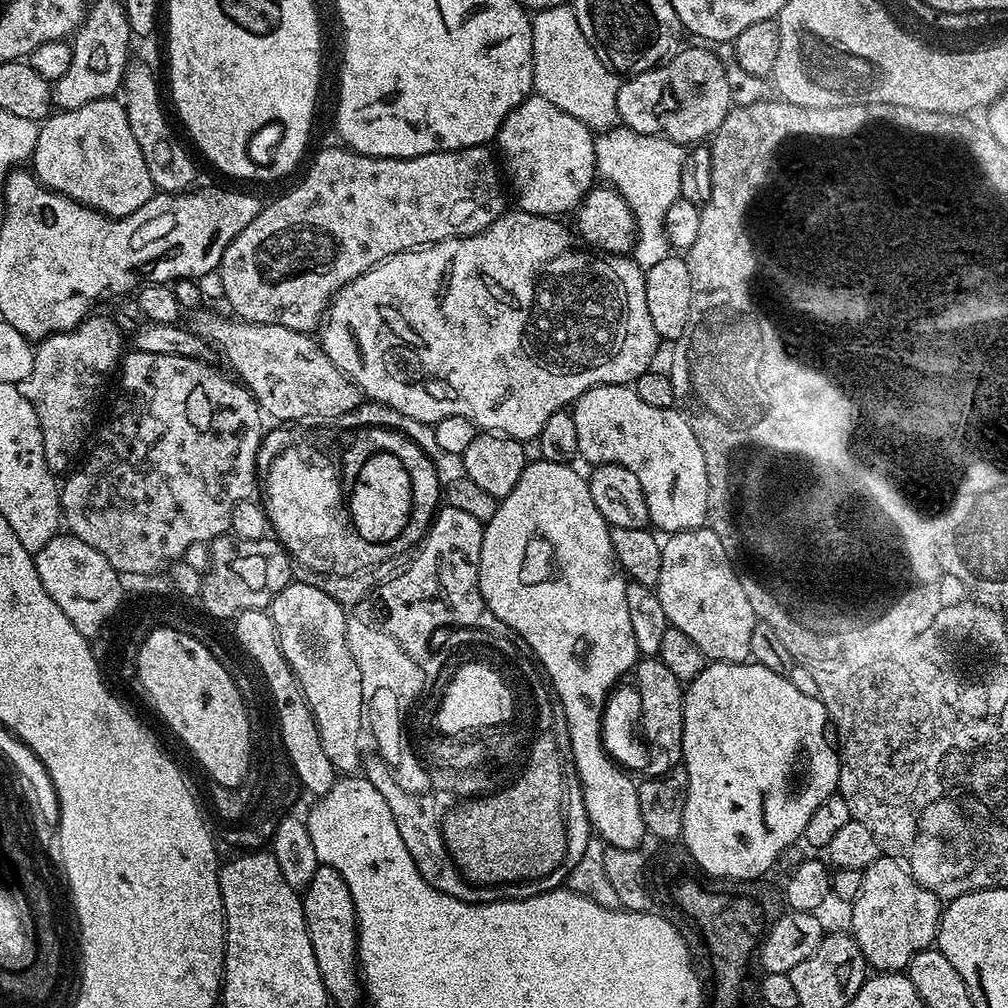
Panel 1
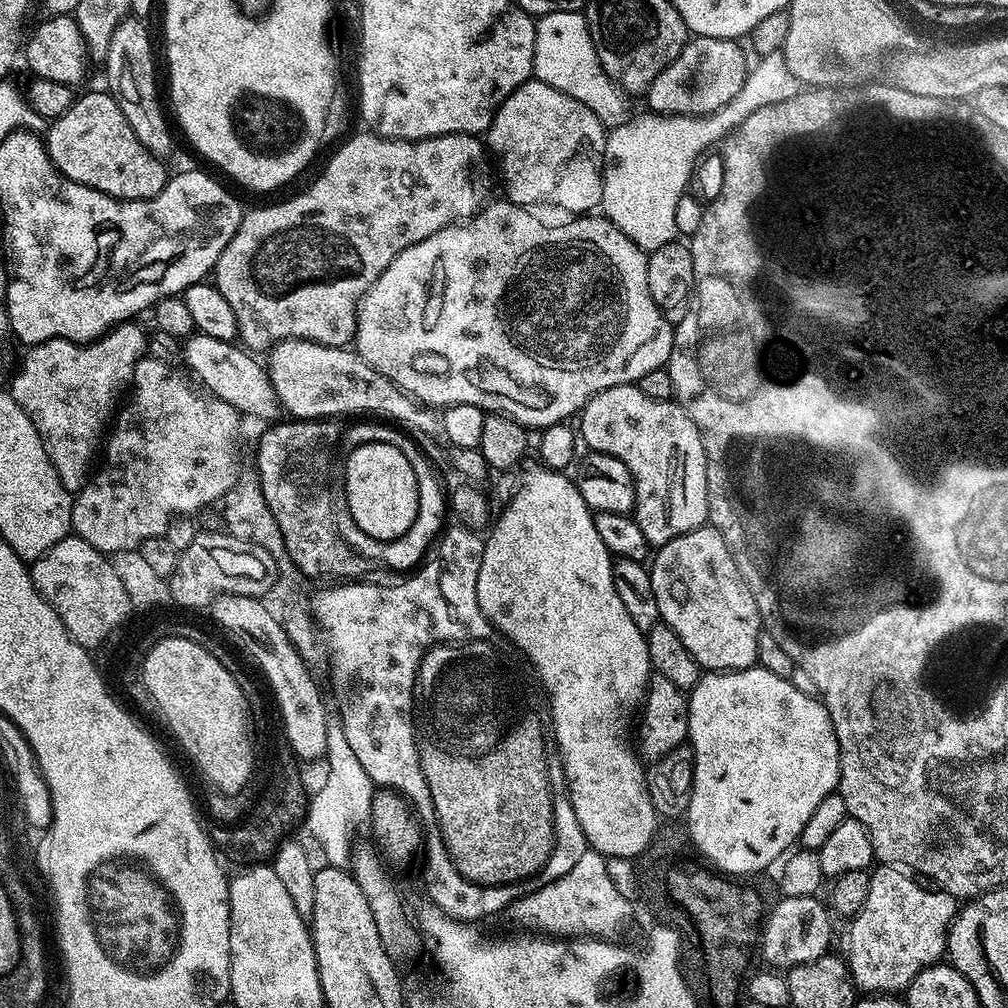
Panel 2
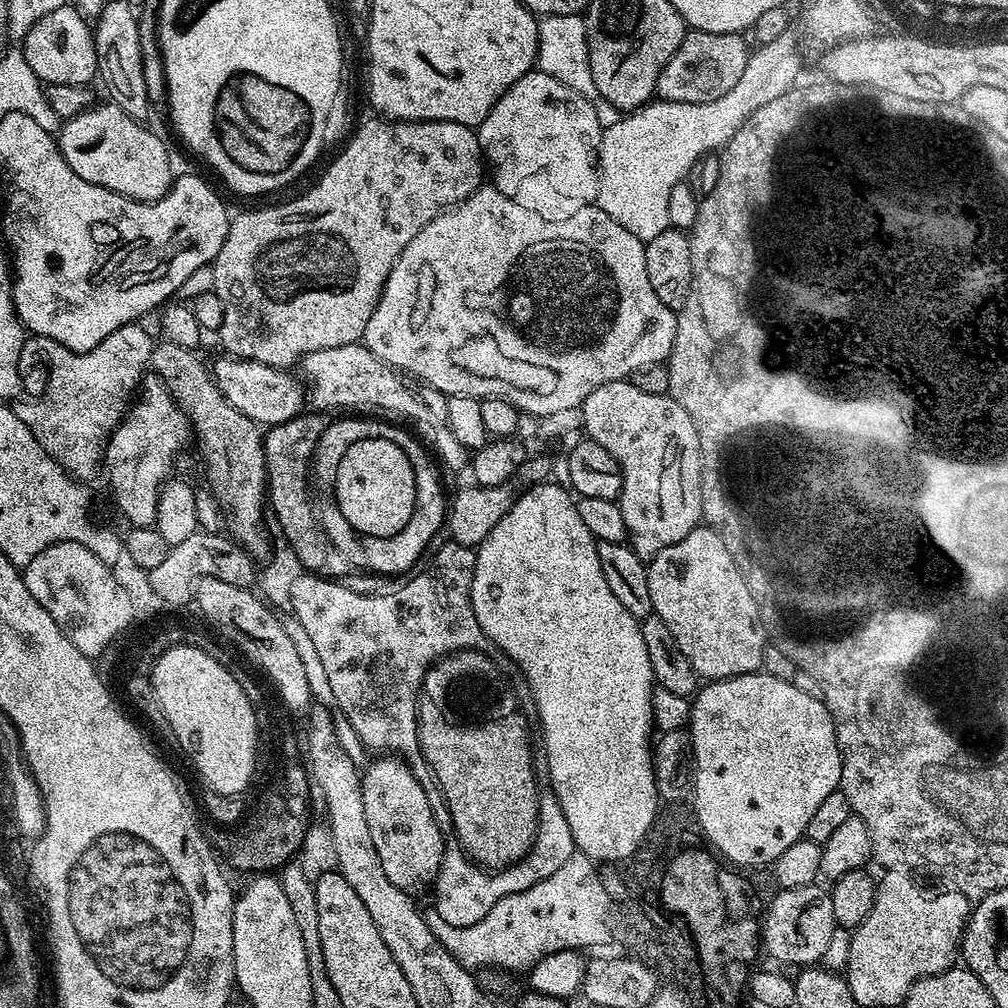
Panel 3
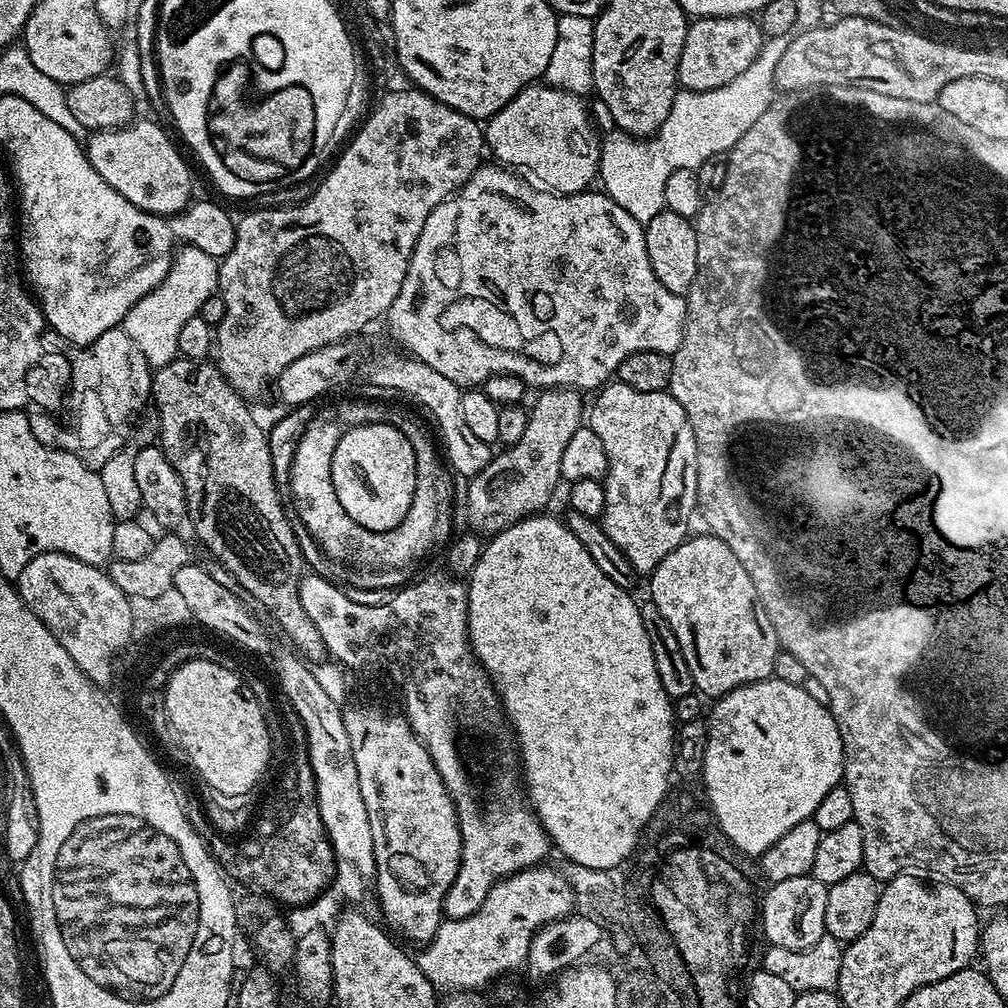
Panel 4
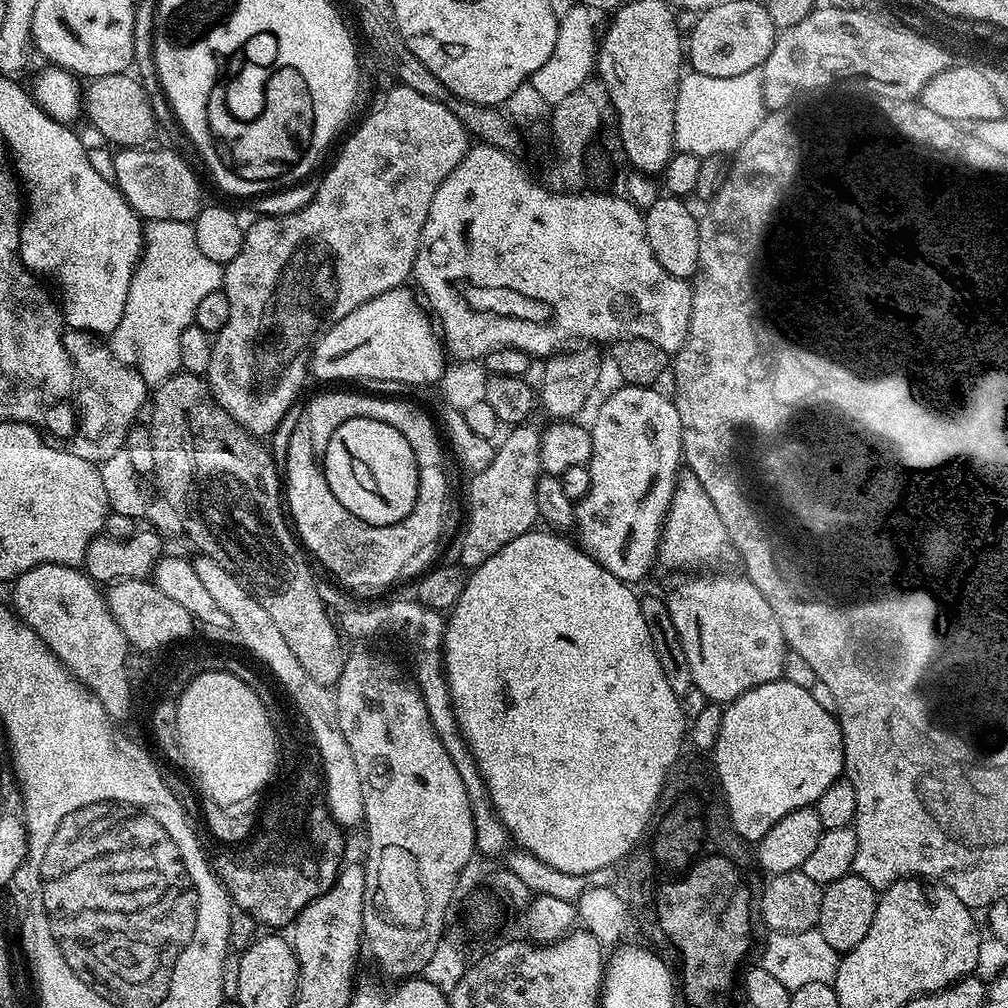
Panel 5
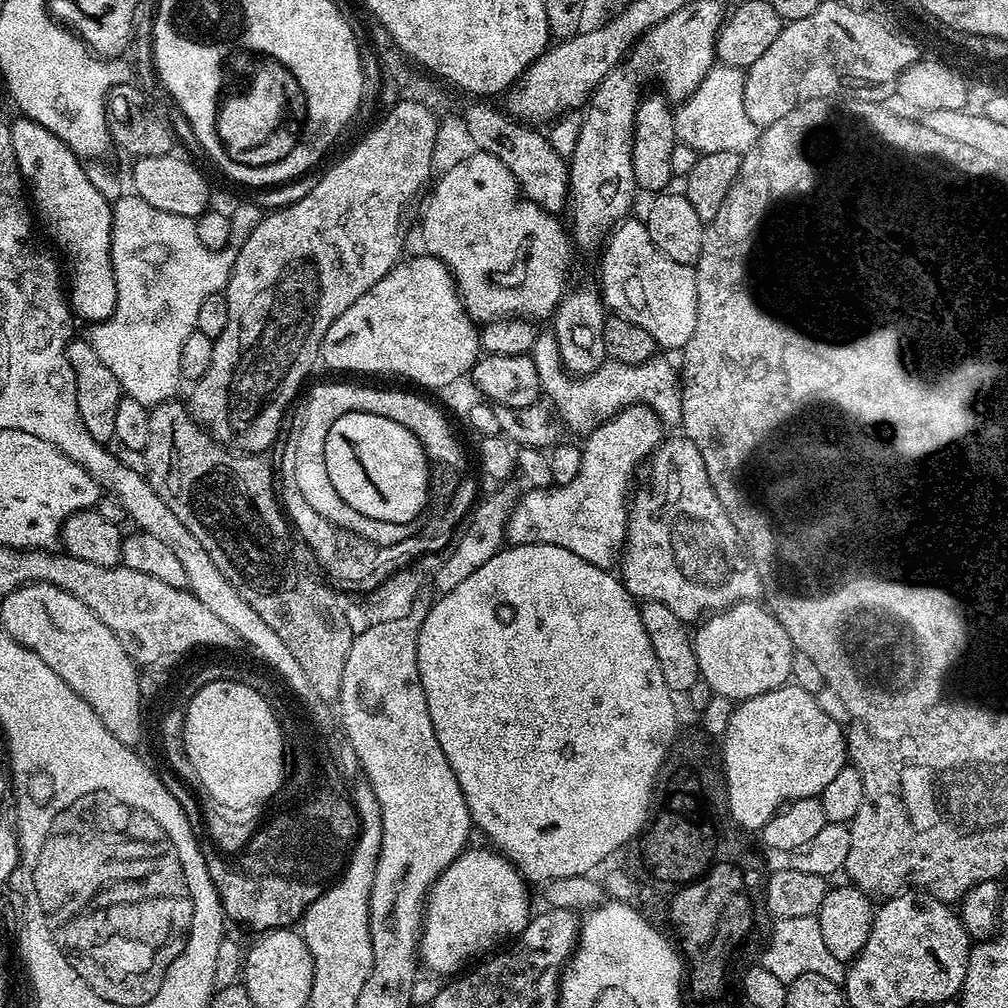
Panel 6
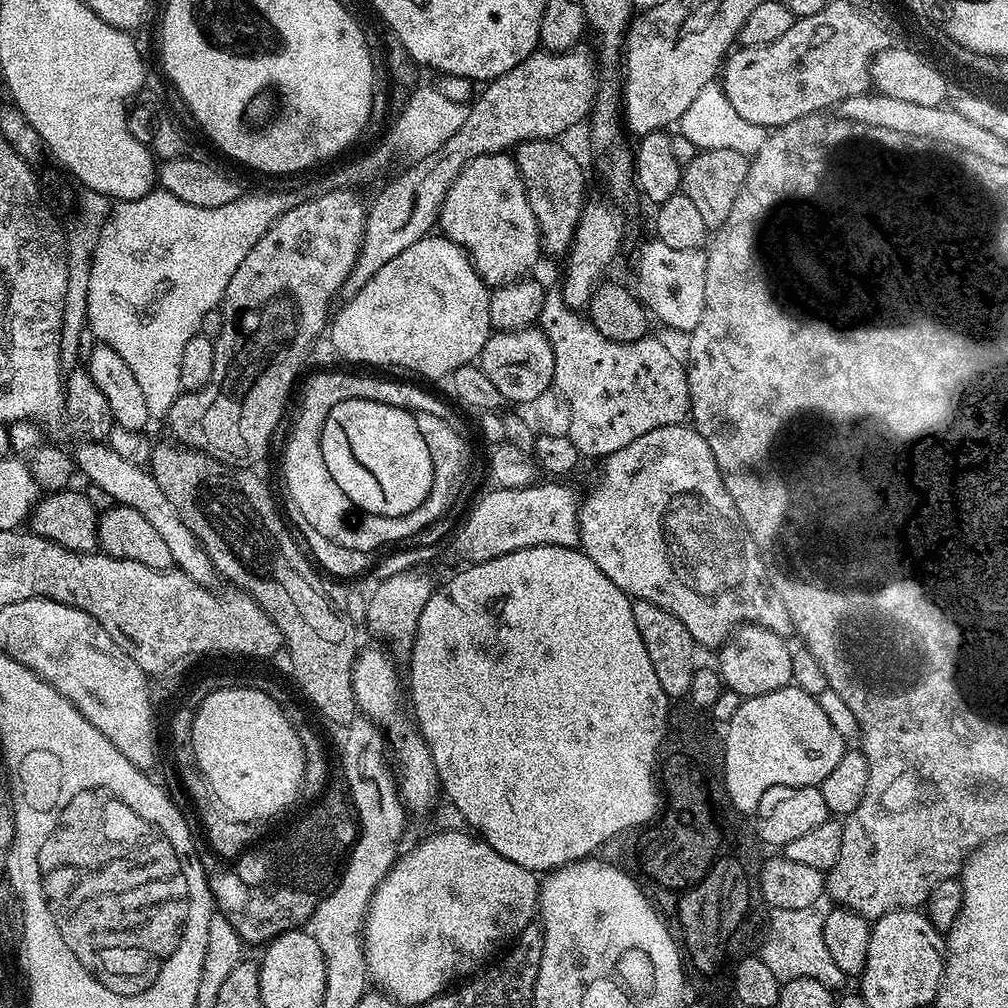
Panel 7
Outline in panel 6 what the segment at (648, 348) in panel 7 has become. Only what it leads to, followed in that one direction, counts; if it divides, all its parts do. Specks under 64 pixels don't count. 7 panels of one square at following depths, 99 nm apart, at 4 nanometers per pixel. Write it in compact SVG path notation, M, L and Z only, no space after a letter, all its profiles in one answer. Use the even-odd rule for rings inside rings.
M550 330L537 333L530 355L538 370L541 393L551 402L561 423L576 434L588 435L598 424L634 404L647 404L655 410L665 427L679 425L682 380L677 369L675 372L673 366L661 356L636 365L606 360L596 371L573 376L564 367L556 335Z

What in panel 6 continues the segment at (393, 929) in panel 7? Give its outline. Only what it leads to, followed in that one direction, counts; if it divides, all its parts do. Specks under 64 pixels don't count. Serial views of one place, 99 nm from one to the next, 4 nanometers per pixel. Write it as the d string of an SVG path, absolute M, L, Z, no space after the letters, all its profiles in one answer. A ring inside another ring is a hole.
M487 847L480 849L468 848L437 878L432 889L428 891L428 898L424 905L424 927L420 933L419 959L429 968L429 973L439 974L448 978L459 973L465 966L471 965L475 956L483 957L491 953L495 944L503 940L511 941L520 935L520 931L528 925L530 911L528 912L528 888L519 870L508 859L495 850Z

